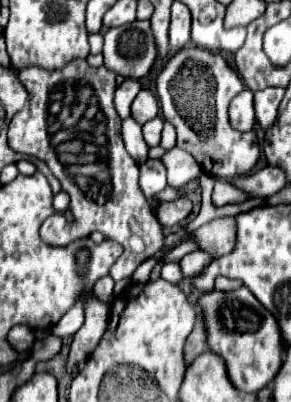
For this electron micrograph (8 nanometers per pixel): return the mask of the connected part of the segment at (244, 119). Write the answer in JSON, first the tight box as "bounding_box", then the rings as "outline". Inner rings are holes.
{"bounding_box":[230,93,256,131],"outline":[[[240,93],[238,97],[232,99],[232,103],[230,103],[230,123],[238,131],[250,131],[254,127],[254,123],[256,123],[254,95],[250,99],[250,95]]]}

